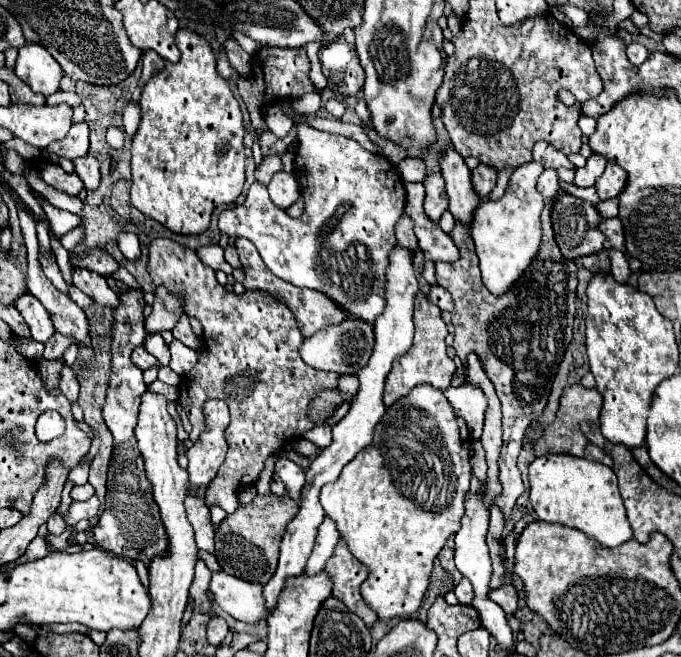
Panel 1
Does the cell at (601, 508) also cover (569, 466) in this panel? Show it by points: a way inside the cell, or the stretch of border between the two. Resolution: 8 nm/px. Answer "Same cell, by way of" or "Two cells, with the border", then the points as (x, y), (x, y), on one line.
Same cell, by way of (594, 502)

